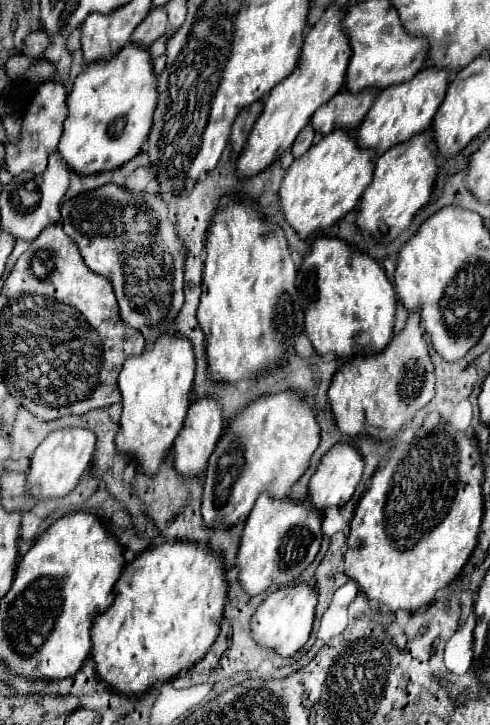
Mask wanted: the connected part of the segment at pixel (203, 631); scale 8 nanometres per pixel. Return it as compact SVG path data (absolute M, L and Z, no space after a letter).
M176 541L162 543L140 553L128 563L114 587L116 599L92 623L92 661L98 677L116 693L144 693L154 685L174 679L180 671L198 663L212 647L222 621L228 595L222 559L204 545Z

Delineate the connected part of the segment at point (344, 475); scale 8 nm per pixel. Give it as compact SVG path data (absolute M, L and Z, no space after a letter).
M348 445L332 447L320 461L308 483L308 501L320 513L328 507L342 507L354 495L362 477L364 461L360 453Z

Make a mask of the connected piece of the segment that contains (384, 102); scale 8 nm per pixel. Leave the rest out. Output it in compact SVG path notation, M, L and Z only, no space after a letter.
M426 67L426 69L418 71L418 75L414 75L410 81L380 91L374 99L374 105L370 107L370 113L366 113L362 125L358 127L358 133L356 133L358 147L372 149L378 155L382 155L390 147L404 143L418 133L428 131L444 95L446 95L448 83L450 83L448 73L442 73L442 69Z

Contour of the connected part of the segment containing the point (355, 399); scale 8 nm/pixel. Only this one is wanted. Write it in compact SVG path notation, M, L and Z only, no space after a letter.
M416 311L408 317L402 333L394 335L382 353L354 357L338 369L328 389L328 401L332 405L336 425L344 435L368 435L378 443L388 441L434 397L434 365L430 361L428 343L422 337L424 329Z

